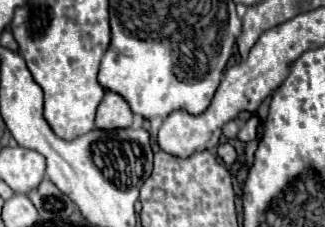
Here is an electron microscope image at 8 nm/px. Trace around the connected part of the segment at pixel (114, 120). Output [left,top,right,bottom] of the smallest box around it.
[95,91,133,129]

